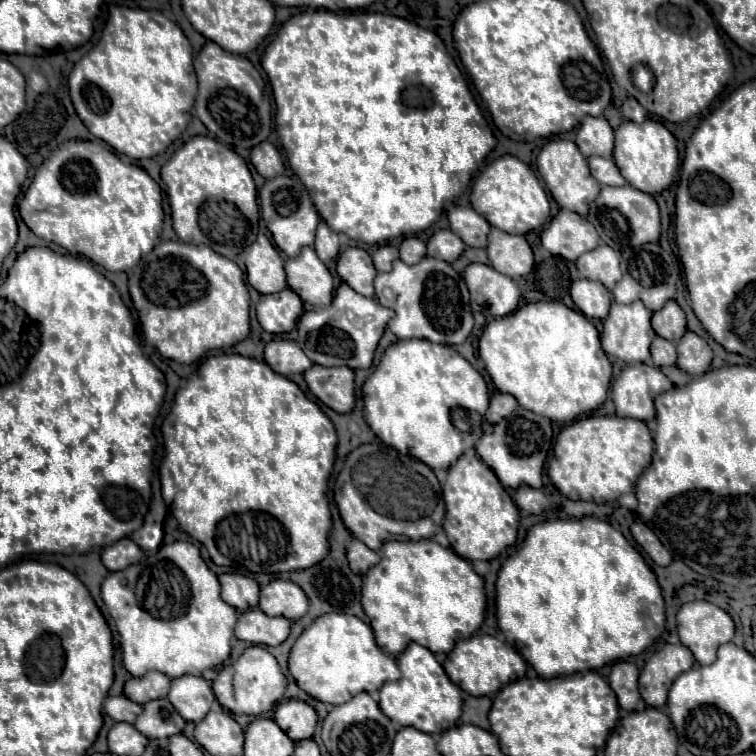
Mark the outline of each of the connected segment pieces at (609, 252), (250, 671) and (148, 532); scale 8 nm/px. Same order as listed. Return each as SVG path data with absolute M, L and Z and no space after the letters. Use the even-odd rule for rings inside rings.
M599 246L591 252L585 252L577 260L577 270L581 278L601 282L607 290L619 282L621 268L619 268L619 254L611 246Z
M251 646L237 658L237 662L219 670L217 678L211 682L211 688L215 692L217 702L231 714L261 716L275 708L277 700L283 696L288 683L277 660L265 648Z
M145 522L131 534L131 540L135 540L135 544L139 544L143 550L157 550L163 540L163 528L157 522Z

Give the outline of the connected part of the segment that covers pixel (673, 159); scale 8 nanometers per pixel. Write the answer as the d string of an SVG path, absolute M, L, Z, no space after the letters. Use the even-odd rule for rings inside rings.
M647 118L641 124L635 122L623 122L615 130L615 150L613 158L617 168L623 172L623 178L641 192L647 194L659 194L667 190L679 170L679 152L677 152L677 140L673 134L661 124L651 118Z

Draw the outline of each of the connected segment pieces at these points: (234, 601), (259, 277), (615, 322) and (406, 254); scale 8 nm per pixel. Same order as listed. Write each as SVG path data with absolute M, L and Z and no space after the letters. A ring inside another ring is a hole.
M221 574L221 598L239 612L257 608L259 584L241 574Z
M259 234L255 244L245 250L243 262L247 268L247 282L259 294L275 294L287 288L283 260L265 234Z
M643 302L611 304L601 332L601 344L607 356L627 364L647 362L651 358L649 346L653 336L651 312L643 306Z
M411 236L411 238L405 238L399 246L399 258L405 262L405 264L417 264L421 258L425 258L425 242L421 242L419 238Z

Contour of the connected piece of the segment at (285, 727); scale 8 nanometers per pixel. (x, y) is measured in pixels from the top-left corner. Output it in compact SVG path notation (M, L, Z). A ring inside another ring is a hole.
M285 698L277 704L273 720L293 742L299 742L313 736L317 726L317 712L303 700Z

